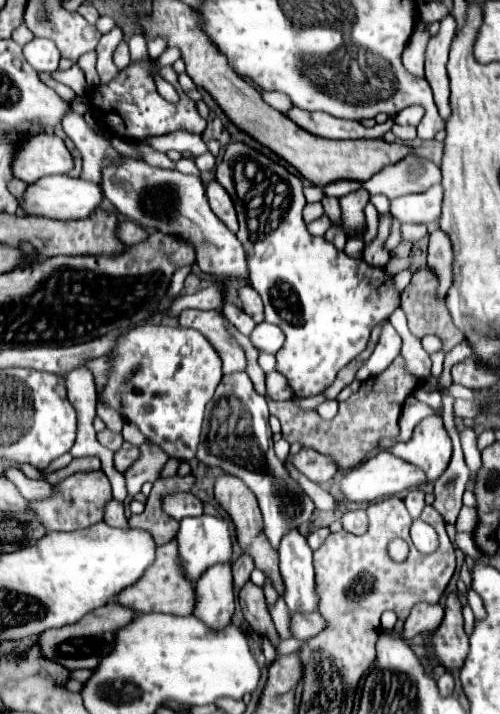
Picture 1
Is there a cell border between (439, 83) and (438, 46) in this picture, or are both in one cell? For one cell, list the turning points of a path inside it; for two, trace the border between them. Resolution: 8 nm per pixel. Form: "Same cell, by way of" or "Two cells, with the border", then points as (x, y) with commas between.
Same cell, by way of (438, 65)

